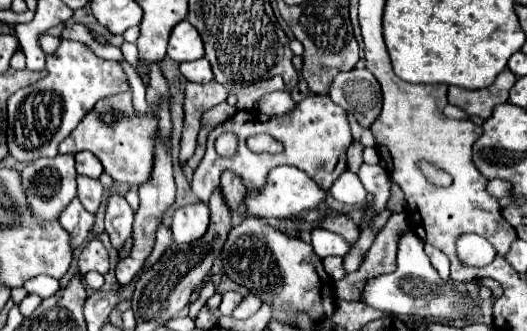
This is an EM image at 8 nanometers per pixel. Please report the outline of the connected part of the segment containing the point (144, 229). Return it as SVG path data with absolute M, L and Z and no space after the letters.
M157 135L157 145L155 145L155 165L153 165L153 175L151 175L151 181L141 185L139 187L139 199L141 199L141 207L139 211L135 213L135 223L133 223L133 247L131 247L131 253L127 257L123 257L117 267L115 267L115 275L117 275L117 281L121 285L129 283L143 267L145 259L151 255L153 247L155 247L155 233L157 233L157 227L159 223L163 221L163 215L165 211L173 205L175 201L175 181L173 181L173 167L171 167L171 155L167 153L163 141L161 141L161 135Z

